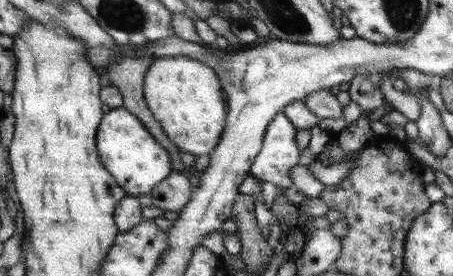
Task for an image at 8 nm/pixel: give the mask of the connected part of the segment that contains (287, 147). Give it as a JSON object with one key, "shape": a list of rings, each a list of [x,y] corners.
{"shape":[[[283,112],[277,113],[264,133],[263,147],[252,161],[250,175],[259,181],[275,184],[279,190],[291,186],[289,171],[299,164],[295,147],[295,126]]]}

